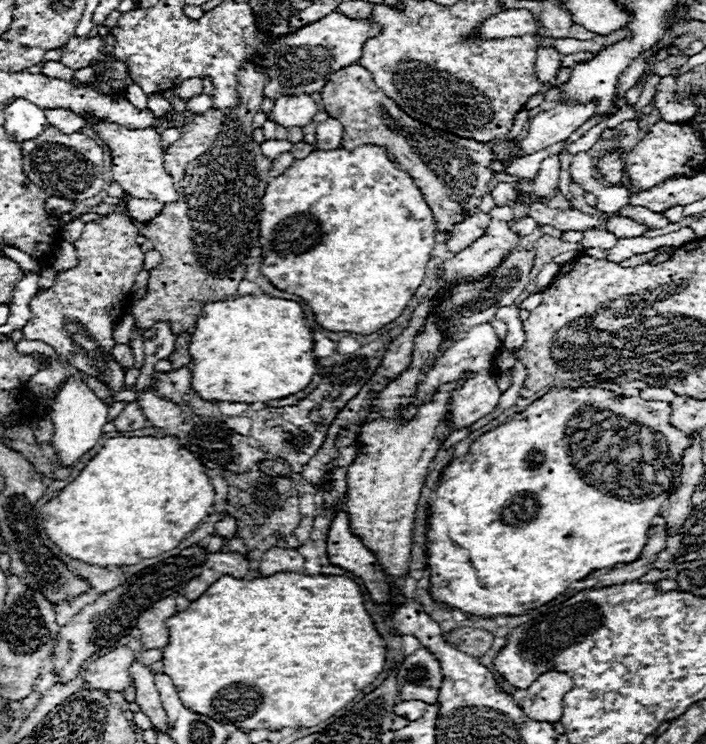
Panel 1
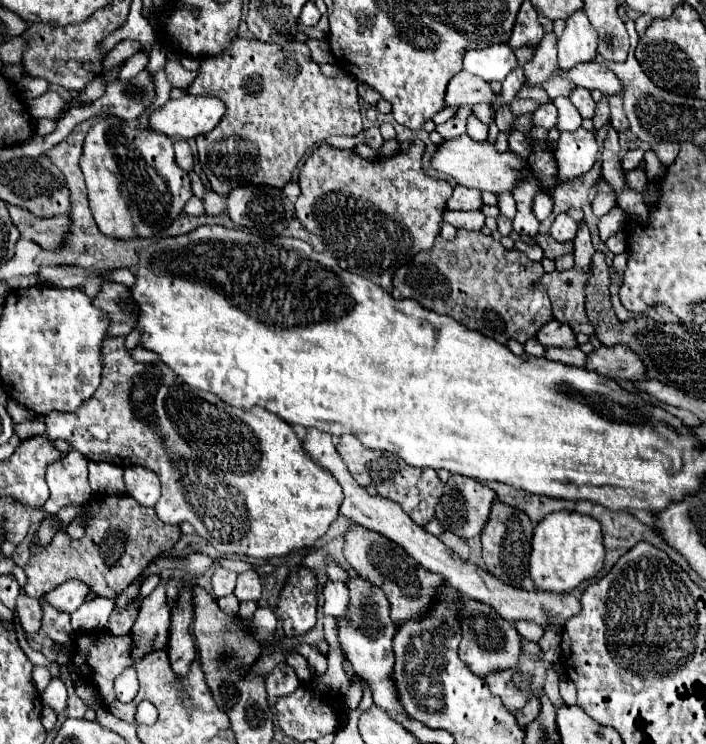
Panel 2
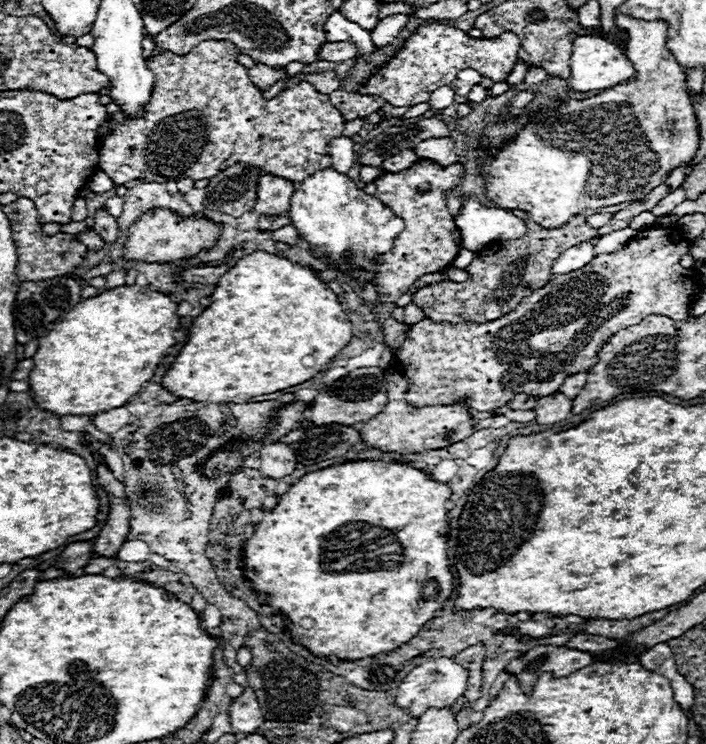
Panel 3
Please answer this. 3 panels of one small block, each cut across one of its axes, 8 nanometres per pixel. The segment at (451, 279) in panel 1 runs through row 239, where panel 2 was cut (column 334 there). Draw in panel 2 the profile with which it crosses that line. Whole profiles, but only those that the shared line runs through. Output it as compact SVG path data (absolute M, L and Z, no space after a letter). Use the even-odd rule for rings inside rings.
M106 338L102 342L102 352L104 352L104 380L102 386L96 390L94 398L90 398L90 402L84 402L76 412L48 412L44 414L44 424L46 424L46 434L50 440L66 440L74 446L74 450L82 452L88 460L94 462L110 462L116 466L144 466L152 472L158 474L160 484L162 484L162 496L158 500L156 514L162 522L166 524L180 524L180 522L190 522L196 528L196 534L206 538L220 554L244 554L244 556L252 556L252 558L274 558L274 556L286 556L294 550L300 548L312 548L314 542L318 538L322 538L328 530L328 526L336 520L338 512L340 512L340 504L342 504L342 488L338 486L338 482L332 478L332 474L326 474L326 470L322 470L318 464L310 462L310 458L306 458L306 454L300 448L300 440L296 438L294 430L290 424L282 422L278 416L270 414L264 408L250 408L250 410L242 410L242 408L234 408L230 404L226 404L222 398L218 398L216 394L210 392L198 392L198 390L190 390L190 386L186 386L186 382L182 382L164 362L156 362L156 364L144 364L144 362L136 362L130 354L130 350L126 350L124 346L124 338Z

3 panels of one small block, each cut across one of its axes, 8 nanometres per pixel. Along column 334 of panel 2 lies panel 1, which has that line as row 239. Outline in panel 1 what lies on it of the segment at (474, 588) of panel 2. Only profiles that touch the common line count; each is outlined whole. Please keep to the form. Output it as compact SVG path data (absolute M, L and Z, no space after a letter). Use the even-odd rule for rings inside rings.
M474 212L474 214L468 214L466 218L462 218L456 226L454 226L454 232L450 238L444 240L446 248L450 252L462 252L464 248L468 248L472 242L476 242L480 236L484 236L486 228L490 224L490 216L484 214L484 212Z

